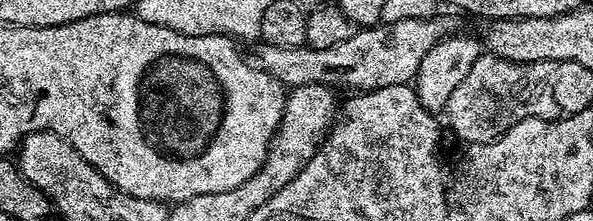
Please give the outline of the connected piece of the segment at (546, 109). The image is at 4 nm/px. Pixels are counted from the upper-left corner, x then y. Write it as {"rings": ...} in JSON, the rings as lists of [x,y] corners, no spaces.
{"rings":[[[480,54],[461,86],[453,90],[445,116],[451,119],[456,134],[471,144],[496,140],[525,118],[560,119],[557,98],[553,98],[554,73],[555,64],[550,60],[515,62],[494,54]]]}

